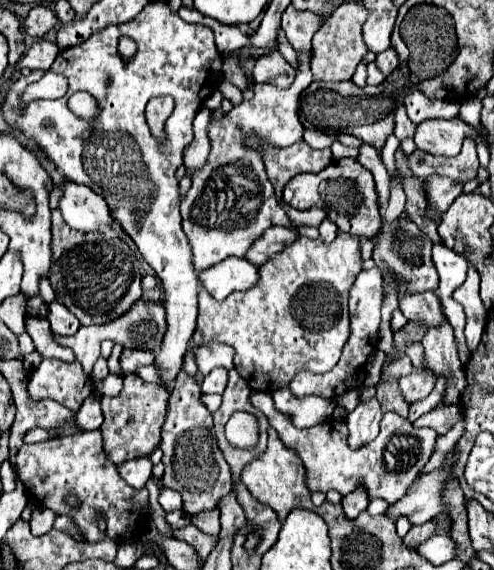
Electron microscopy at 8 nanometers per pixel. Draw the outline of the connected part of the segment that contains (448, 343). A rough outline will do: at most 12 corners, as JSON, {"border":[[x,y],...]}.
{"border":[[450,323],[422,339],[424,369],[446,377],[442,405],[456,405],[466,389]]}

